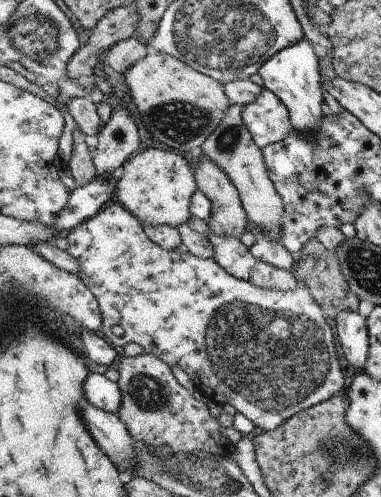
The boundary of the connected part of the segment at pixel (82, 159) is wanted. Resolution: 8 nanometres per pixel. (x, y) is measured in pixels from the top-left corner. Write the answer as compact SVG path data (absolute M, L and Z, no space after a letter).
M79 129L73 132L73 156L68 162L75 184L79 187L89 184L97 176L97 170L92 160L93 156L85 143L85 136L86 134Z

